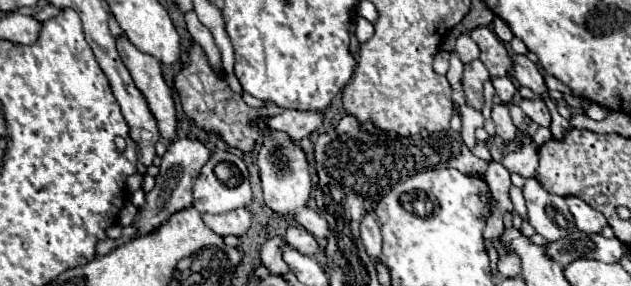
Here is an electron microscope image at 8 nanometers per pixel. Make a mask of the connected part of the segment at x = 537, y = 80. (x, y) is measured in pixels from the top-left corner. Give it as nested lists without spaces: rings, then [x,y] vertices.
[[[512,55],[512,61],[514,61],[514,75],[516,75],[518,83],[524,87],[530,87],[536,95],[542,95],[546,99],[548,109],[552,113],[556,113],[556,103],[548,97],[546,85],[544,85],[544,79],[542,79],[538,67],[526,55]]]

